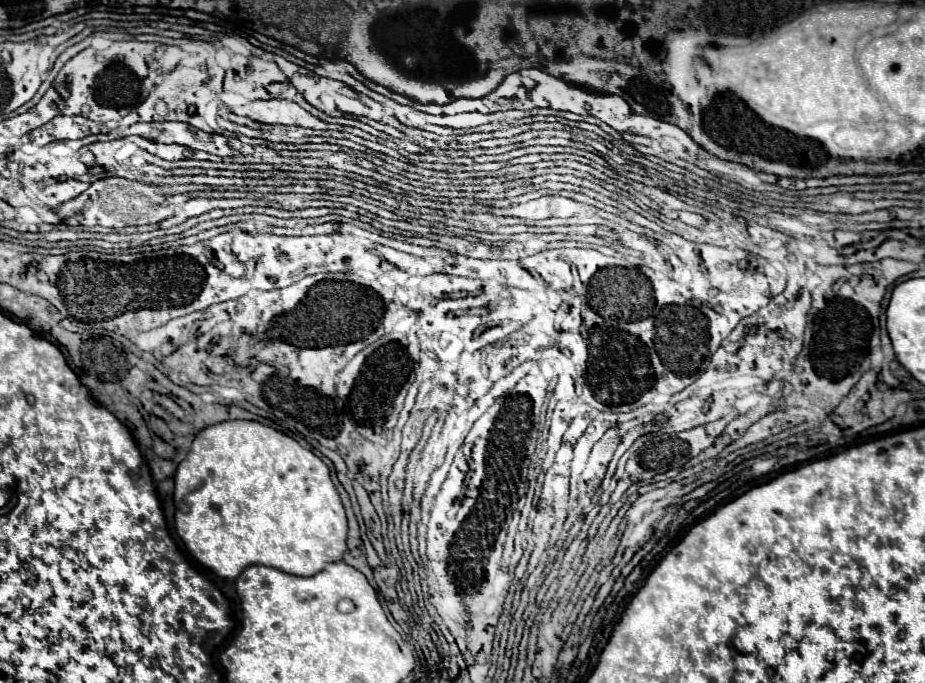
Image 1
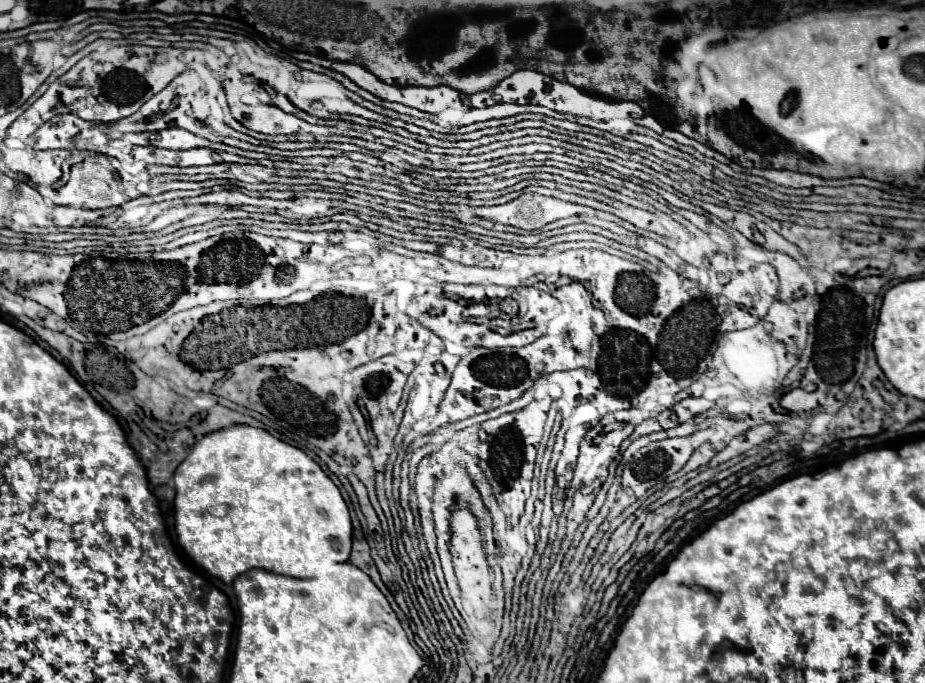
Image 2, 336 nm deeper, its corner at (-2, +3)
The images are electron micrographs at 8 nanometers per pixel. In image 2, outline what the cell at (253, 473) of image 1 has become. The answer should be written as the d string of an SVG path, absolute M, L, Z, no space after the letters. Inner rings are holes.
M230 425L230 427L226 427L226 429L220 429L220 431L214 431L214 433L208 433L208 435L204 435L204 437L202 437L202 439L200 439L200 441L198 441L198 443L196 443L196 445L194 445L194 447L192 447L192 451L190 451L190 455L188 455L188 457L186 457L186 459L184 459L184 461L182 461L182 463L180 463L180 465L178 465L178 469L176 469L176 473L174 473L174 488L175 488L175 490L176 490L176 495L175 495L175 499L174 499L174 518L175 518L175 530L176 530L176 533L178 533L178 543L180 543L180 547L182 547L182 549L184 549L184 553L186 553L186 555L188 555L188 557L190 557L190 559L192 559L192 561L194 561L194 563L196 563L196 565L200 565L200 567L202 567L202 569L206 569L206 571L208 571L208 573L210 573L210 575L214 575L214 577L218 577L218 579L222 579L222 581L224 581L224 583L232 583L232 581L234 581L234 579L236 579L236 577L238 577L238 575L240 575L240 573L244 573L244 571L248 571L248 569L254 569L254 567L260 567L260 569L266 569L266 571L272 571L272 573L280 573L280 575L288 575L288 577L294 577L294 578L297 578L297 579L313 579L313 578L318 578L318 579L319 579L319 578L324 578L324 579L325 579L325 578L326 578L326 577L330 577L330 567L331 567L331 563L332 563L332 565L334 565L334 564L338 564L338 569L339 569L339 563L346 563L346 562L349 562L349 557L350 557L350 553L351 553L351 549L352 549L352 546L351 546L351 545L352 545L352 540L353 540L353 527L352 527L352 523L351 523L351 519L350 519L350 513L349 513L349 509L348 509L348 507L346 507L346 503L344 503L344 499L342 499L342 493L340 493L340 489L338 489L338 487L336 487L336 485L334 485L334 483L332 483L332 481L330 481L330 477L328 477L328 475L326 475L326 473L324 473L324 471L322 471L322 469L320 469L320 465L318 465L318 463L316 463L316 461L312 461L312 459L310 459L310 457L308 457L308 455L306 455L306 453L304 453L304 451L302 451L302 449L298 449L298 447L292 447L292 445L288 445L288 443L284 443L284 441L280 441L280 439L276 439L276 437L272 437L272 435L270 435L270 433L268 433L268 431L264 431L264 429L256 429L256 427L250 427L250 425Z

